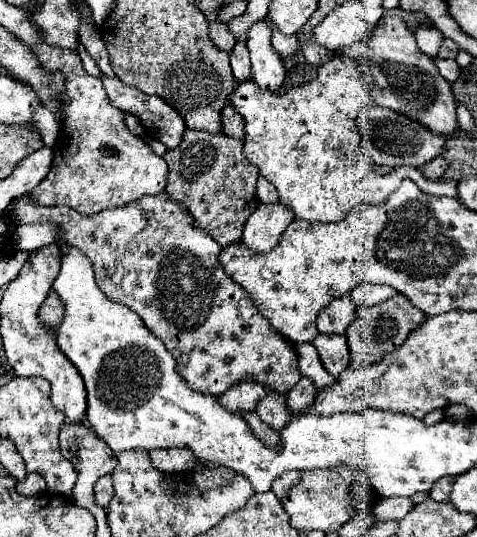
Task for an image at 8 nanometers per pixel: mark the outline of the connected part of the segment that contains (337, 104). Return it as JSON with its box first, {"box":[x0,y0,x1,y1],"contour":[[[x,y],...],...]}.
{"box":[230,57,458,221],"contour":[[[332,57],[324,67],[318,69],[318,77],[298,89],[290,89],[284,95],[280,93],[268,93],[260,89],[252,79],[238,83],[234,89],[230,103],[236,105],[236,111],[246,121],[246,137],[244,137],[244,155],[252,165],[260,169],[260,173],[278,189],[280,203],[294,209],[294,215],[298,219],[308,221],[342,221],[348,211],[352,211],[354,205],[360,203],[376,203],[386,201],[388,193],[400,185],[404,177],[410,177],[420,191],[428,195],[448,195],[458,197],[456,183],[454,181],[428,181],[418,169],[414,167],[396,167],[388,177],[380,177],[378,173],[372,173],[370,159],[364,151],[360,151],[360,135],[356,127],[356,115],[362,111],[366,103],[372,103],[372,95],[368,93],[368,87],[362,83],[362,69],[352,59],[340,59]]]}

